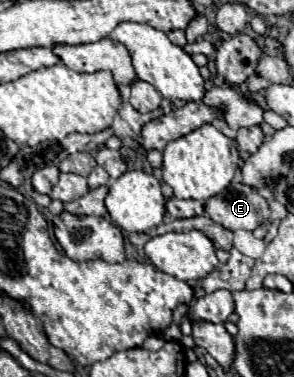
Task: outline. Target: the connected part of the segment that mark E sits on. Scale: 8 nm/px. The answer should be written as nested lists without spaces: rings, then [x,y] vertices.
[[[240,172],[236,174],[236,178],[230,182],[230,186],[226,190],[222,190],[218,196],[210,198],[206,202],[206,214],[216,222],[222,224],[228,230],[256,230],[260,224],[270,224],[270,206],[266,202],[264,196],[260,196],[260,192],[248,184],[242,182]]]

